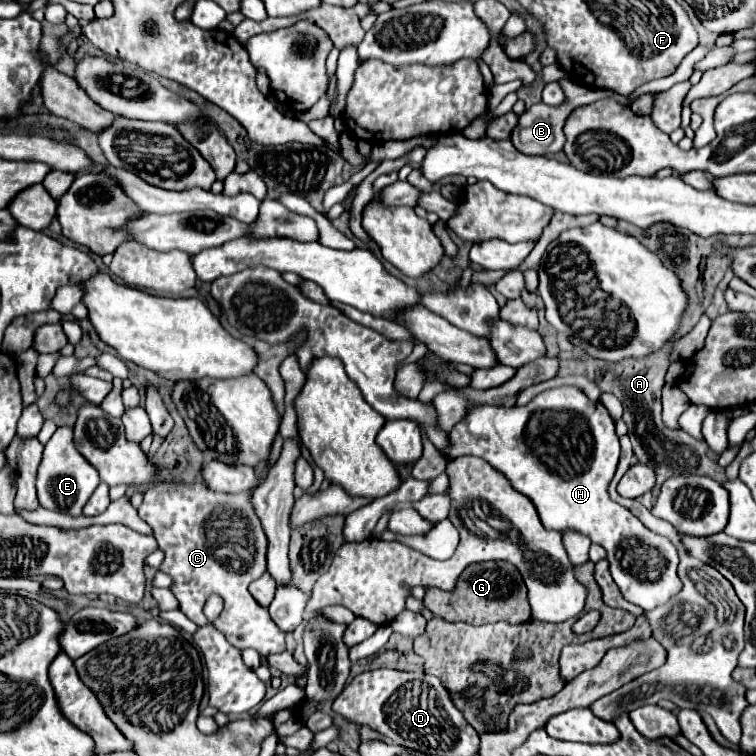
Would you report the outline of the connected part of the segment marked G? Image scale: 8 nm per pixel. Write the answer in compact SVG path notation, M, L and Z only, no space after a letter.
M481 562L471 564L459 578L459 584L453 592L427 590L423 604L435 616L445 618L447 622L467 622L467 624L489 624L505 620L509 622L509 600L527 600L527 588L519 570L509 562Z

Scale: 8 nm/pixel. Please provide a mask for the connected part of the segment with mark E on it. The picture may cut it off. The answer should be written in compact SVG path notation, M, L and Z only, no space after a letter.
M61 426L55 430L51 440L45 444L43 458L37 470L37 496L39 504L47 510L57 510L57 512L67 512L71 516L79 516L85 502L93 494L93 490L99 486L99 474L81 458L79 450L75 448L73 442L73 426Z

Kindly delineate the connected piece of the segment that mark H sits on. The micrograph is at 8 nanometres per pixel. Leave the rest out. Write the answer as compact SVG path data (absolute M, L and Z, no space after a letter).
M561 386L541 392L527 406L477 406L449 432L449 438L451 446L443 452L449 460L463 454L487 460L511 482L515 490L531 498L539 510L541 522L549 522L549 530L575 530L585 534L593 544L603 546L611 564L611 576L625 600L641 606L643 610L653 610L681 590L681 580L677 576L677 548L665 536L643 526L637 516L613 502L607 494L607 482L613 478L619 462L619 438L615 434L615 422L601 402L589 402L575 386Z

